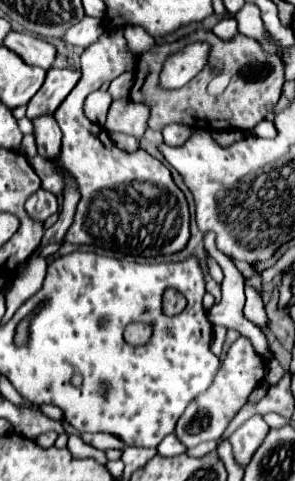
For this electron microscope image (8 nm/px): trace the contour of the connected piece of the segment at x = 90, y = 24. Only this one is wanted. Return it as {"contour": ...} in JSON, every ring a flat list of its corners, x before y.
{"contour":[[84,16,78,24,74,24,74,28,68,28,68,32,66,32,66,36,62,36,62,40,68,44,74,44,74,46,88,48,90,44,94,44,100,38,102,32,104,32,102,22,98,18]]}

